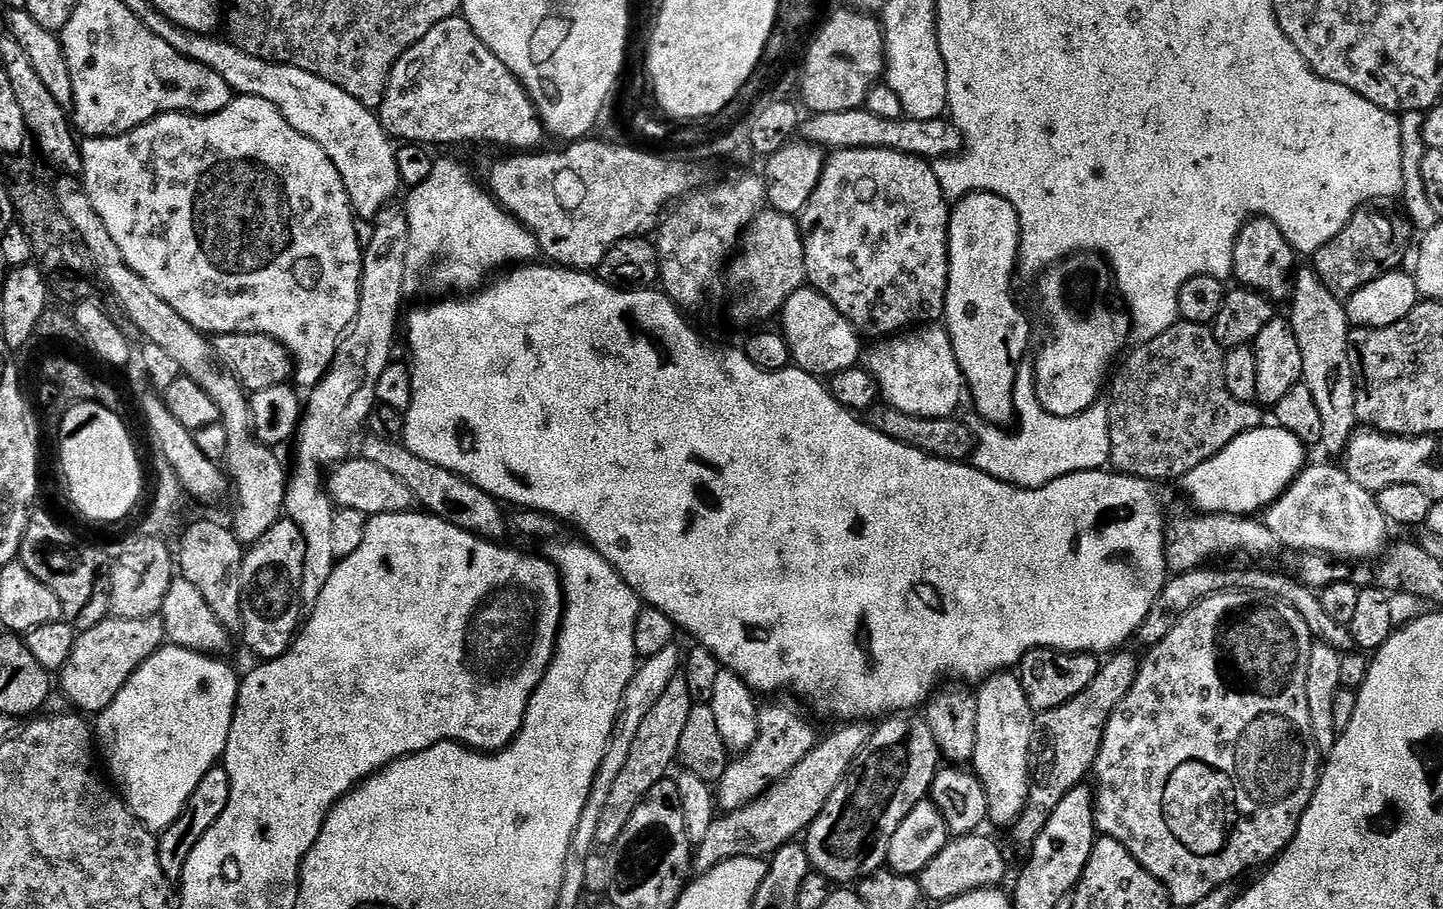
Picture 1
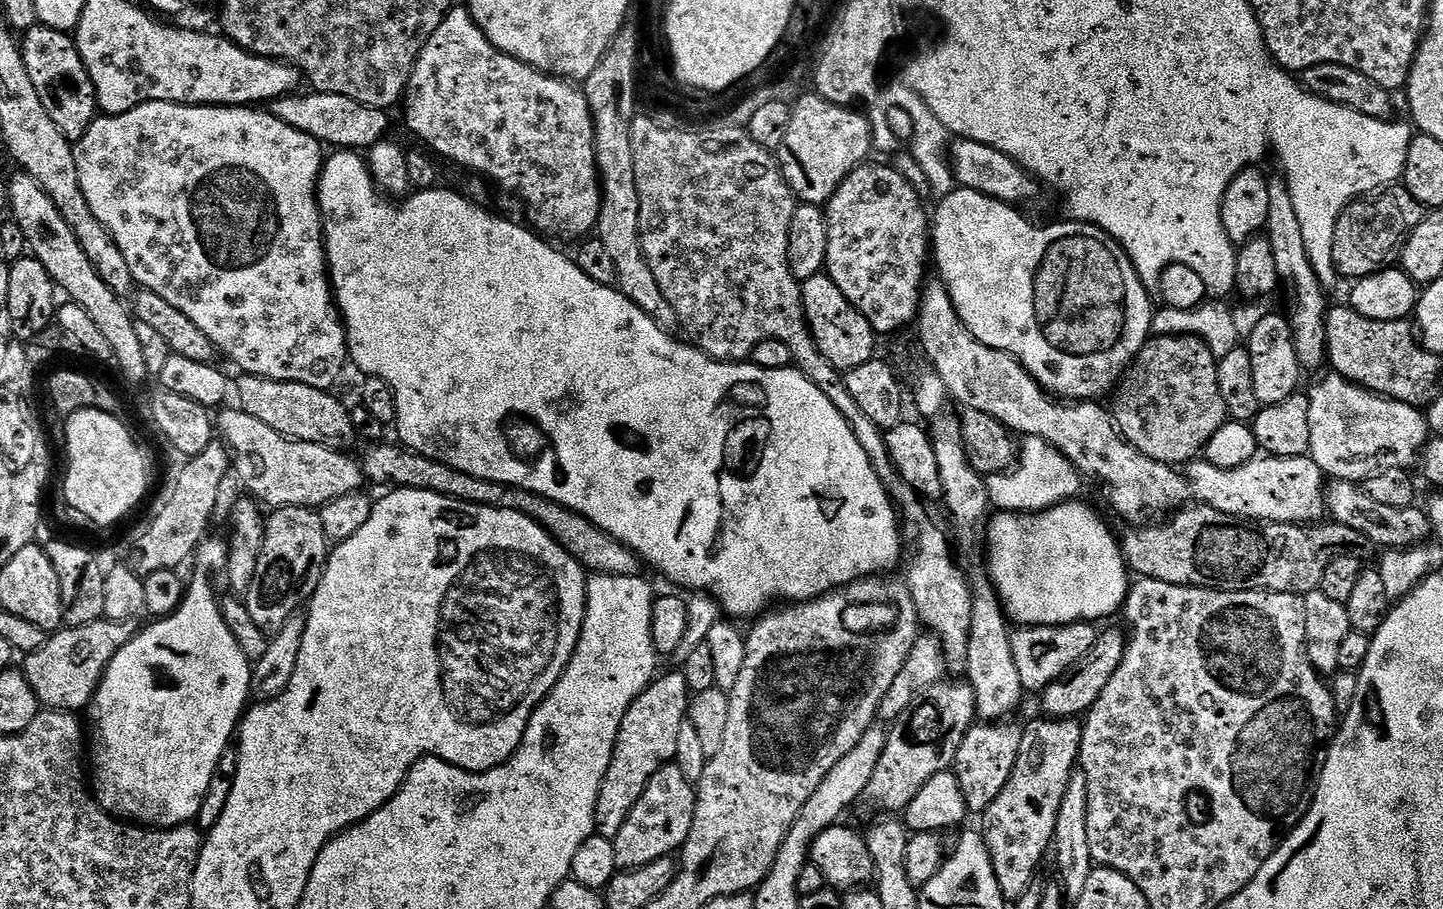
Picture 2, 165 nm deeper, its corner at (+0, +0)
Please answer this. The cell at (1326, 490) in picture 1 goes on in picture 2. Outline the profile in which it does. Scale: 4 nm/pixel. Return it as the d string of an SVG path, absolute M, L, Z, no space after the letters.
M1264 454L1232 468L1216 467L1207 459L1198 458L1187 465L1186 475L1195 499L1226 516L1283 524L1315 524L1326 516L1326 477L1309 455Z

